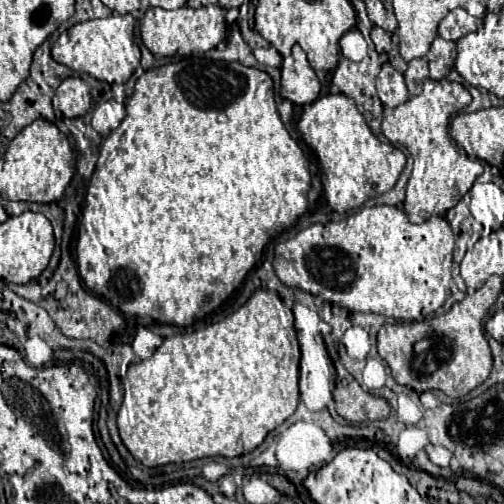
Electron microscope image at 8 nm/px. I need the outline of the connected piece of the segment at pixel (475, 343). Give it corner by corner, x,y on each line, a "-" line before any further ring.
491,276
483,288
471,290
461,302
453,304
453,308
441,316
427,318
421,322
397,322
397,324
383,324
377,334
377,350
379,356
389,364
393,378
397,384
409,386
415,392
427,392
427,390
441,390
451,398
459,398
469,394
475,386
483,384
491,372
491,348
487,344
487,338
483,334
483,318
487,310
495,304
497,296
501,292
501,278

